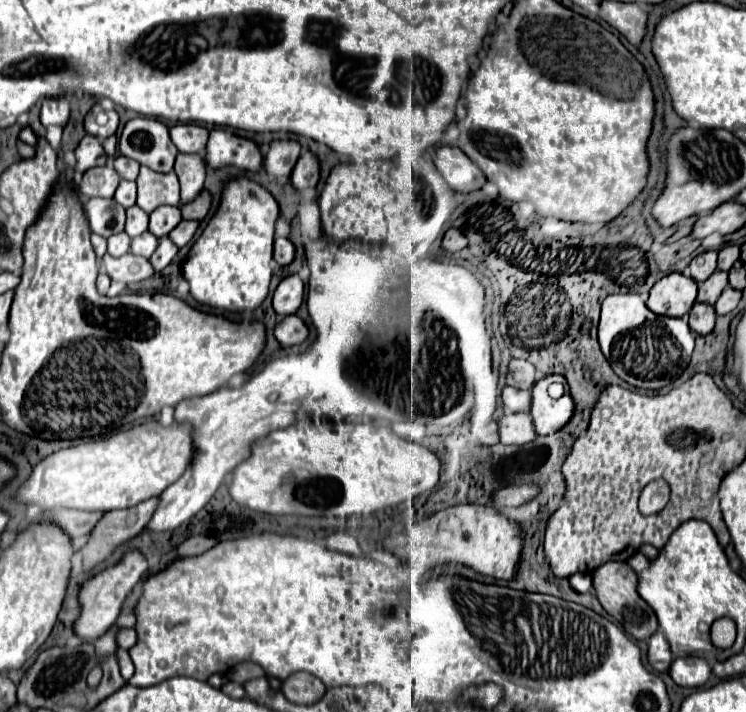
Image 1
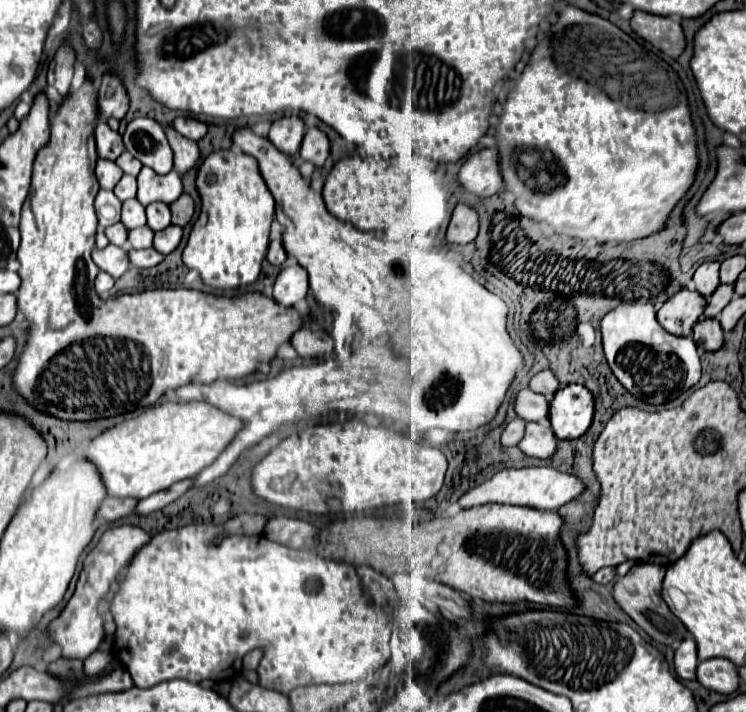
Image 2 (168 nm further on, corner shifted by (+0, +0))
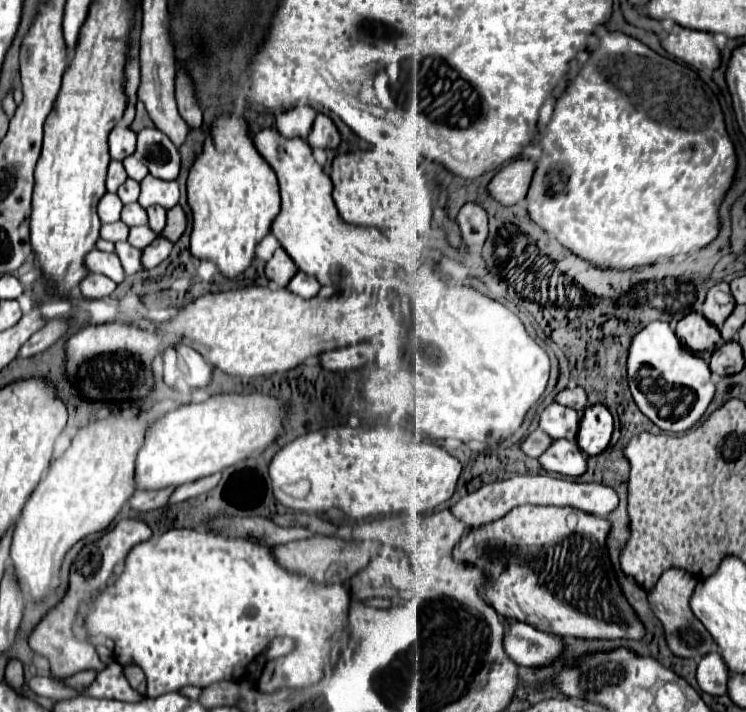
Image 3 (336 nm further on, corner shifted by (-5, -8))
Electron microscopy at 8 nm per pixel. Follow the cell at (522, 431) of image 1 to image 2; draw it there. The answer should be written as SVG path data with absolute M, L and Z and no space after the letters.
M527 422L525 434L517 444L521 452L535 458L549 458L555 452L555 434L549 428L549 422Z

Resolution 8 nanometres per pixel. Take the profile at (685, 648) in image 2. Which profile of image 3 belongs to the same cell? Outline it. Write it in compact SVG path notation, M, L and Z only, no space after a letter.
M712 652L700 660L698 670L696 670L696 678L698 678L698 684L704 692L708 692L712 696L726 694L730 672L728 672L728 666L726 666L724 658L720 656L720 652Z

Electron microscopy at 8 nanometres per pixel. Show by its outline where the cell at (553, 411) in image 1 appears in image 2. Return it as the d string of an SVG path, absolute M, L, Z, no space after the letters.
M563 384L551 400L549 422L553 434L561 440L585 434L593 418L593 396L581 384Z

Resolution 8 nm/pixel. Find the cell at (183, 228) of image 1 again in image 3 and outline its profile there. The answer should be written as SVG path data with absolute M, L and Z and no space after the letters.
M156 238L150 246L146 246L146 250L142 250L142 266L144 270L150 270L154 266L158 266L164 258L168 258L168 254L172 252L172 242L166 238Z

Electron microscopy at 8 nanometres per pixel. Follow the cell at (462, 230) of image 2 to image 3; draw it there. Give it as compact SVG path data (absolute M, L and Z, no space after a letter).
M468 202L460 208L458 216L458 226L462 230L462 236L468 246L482 246L486 236L488 236L488 216L484 208L476 202Z

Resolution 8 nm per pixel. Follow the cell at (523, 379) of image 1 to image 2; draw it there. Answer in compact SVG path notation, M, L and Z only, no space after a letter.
M541 370L539 374L535 374L535 376L529 380L527 388L533 390L533 392L539 392L539 394L545 394L545 396L547 396L547 394L557 392L559 382L557 382L555 376L551 374L551 370Z

